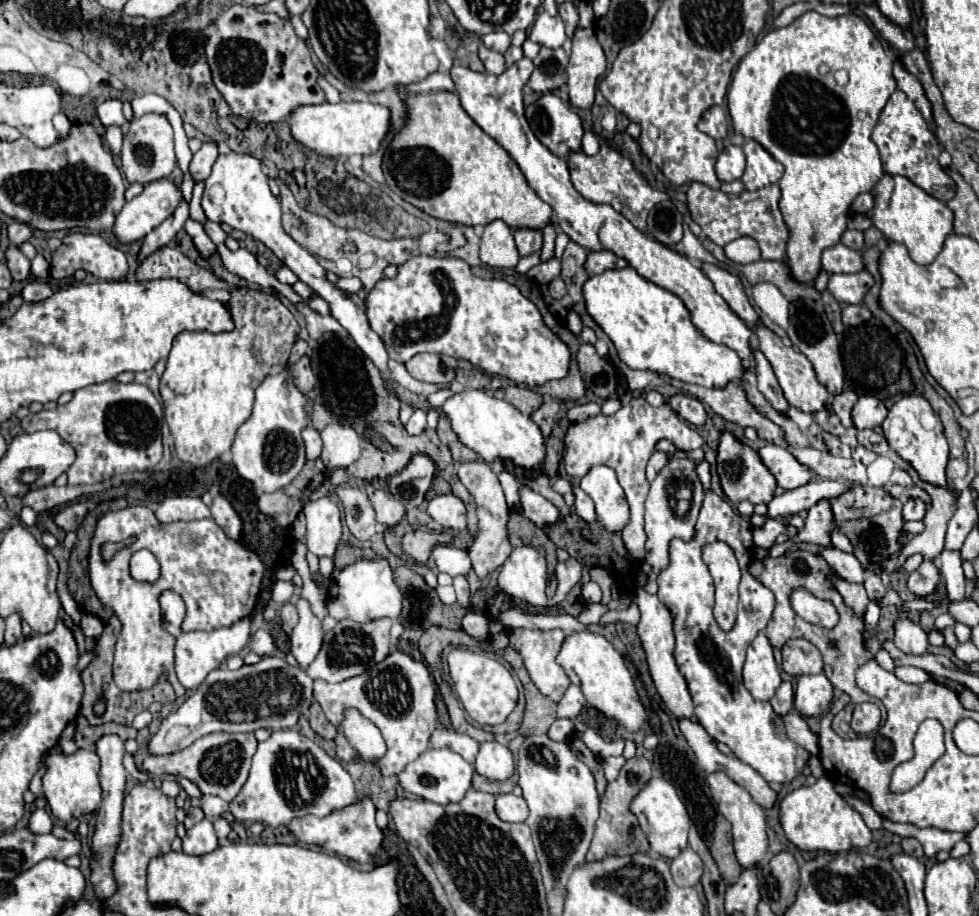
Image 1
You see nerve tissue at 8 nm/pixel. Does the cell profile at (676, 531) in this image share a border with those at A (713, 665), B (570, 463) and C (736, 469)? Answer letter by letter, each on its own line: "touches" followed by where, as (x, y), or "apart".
A: touches (682, 540)
B: touches (644, 529)
C: apart

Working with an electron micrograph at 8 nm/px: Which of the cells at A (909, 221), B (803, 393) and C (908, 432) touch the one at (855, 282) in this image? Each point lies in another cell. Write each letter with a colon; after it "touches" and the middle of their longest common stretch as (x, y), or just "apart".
A: apart
B: apart
C: apart

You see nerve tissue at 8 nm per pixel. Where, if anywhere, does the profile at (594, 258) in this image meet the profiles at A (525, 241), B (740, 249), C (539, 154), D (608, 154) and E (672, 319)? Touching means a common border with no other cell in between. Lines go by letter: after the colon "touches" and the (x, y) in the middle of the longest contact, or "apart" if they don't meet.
A: apart
B: apart
C: touches (613, 253)
D: apart
E: touches (608, 269)

